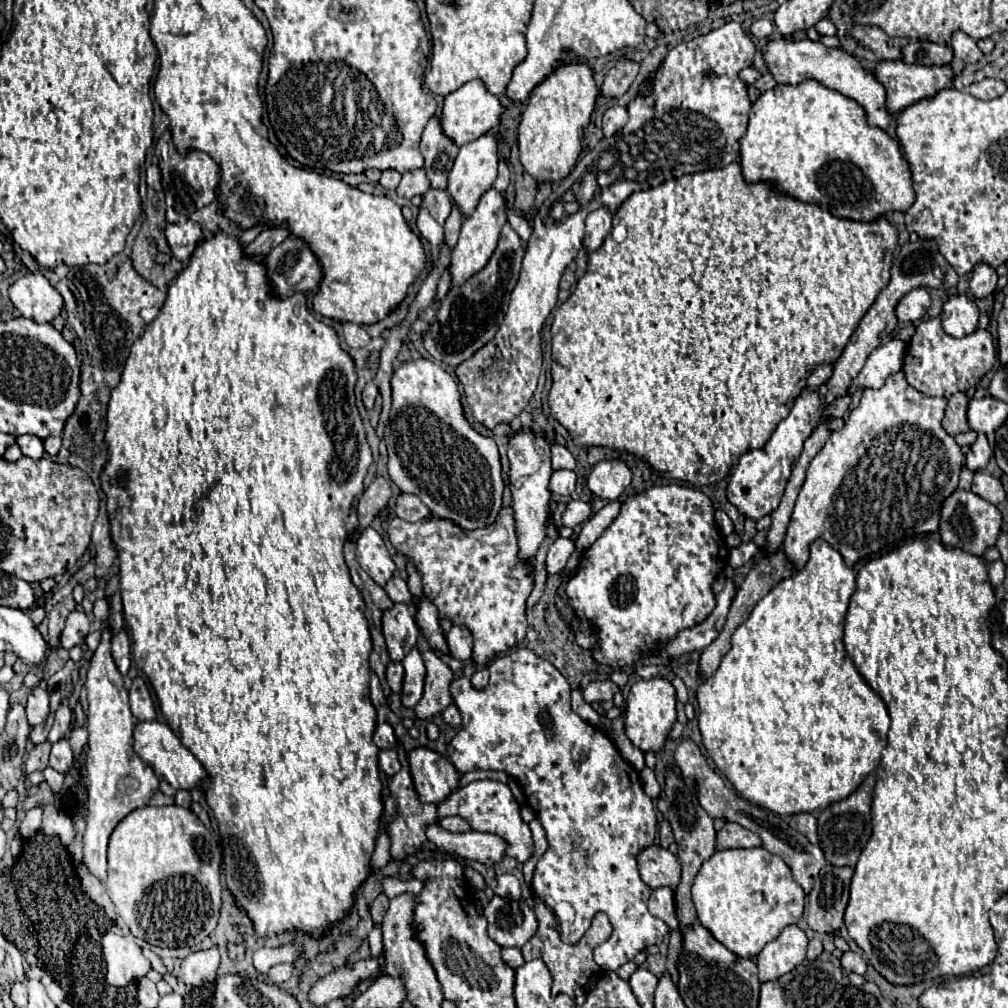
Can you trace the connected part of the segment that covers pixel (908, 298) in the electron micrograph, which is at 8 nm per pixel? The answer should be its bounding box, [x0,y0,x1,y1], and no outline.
[896,289,932,323]

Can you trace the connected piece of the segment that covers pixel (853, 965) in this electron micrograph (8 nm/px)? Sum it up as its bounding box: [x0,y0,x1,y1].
[840,951,866,975]

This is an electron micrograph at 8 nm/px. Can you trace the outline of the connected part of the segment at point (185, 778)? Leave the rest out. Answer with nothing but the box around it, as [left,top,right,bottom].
[134,721,208,791]

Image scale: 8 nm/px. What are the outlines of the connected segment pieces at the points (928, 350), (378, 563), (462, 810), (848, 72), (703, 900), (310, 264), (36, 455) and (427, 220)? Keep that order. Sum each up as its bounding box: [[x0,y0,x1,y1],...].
[[904,316,996,397],[356,529,394,587],[438,779,534,863],[764,37,894,129],[692,847,806,957],[266,235,322,297],[16,435,44,459],[418,207,444,259]]

